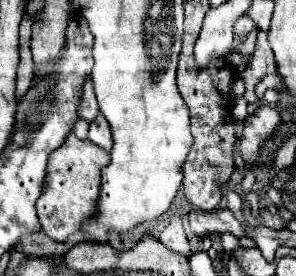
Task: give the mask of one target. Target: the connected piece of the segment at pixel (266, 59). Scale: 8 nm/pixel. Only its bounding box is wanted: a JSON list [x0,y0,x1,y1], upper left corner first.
[242,31,276,77]

